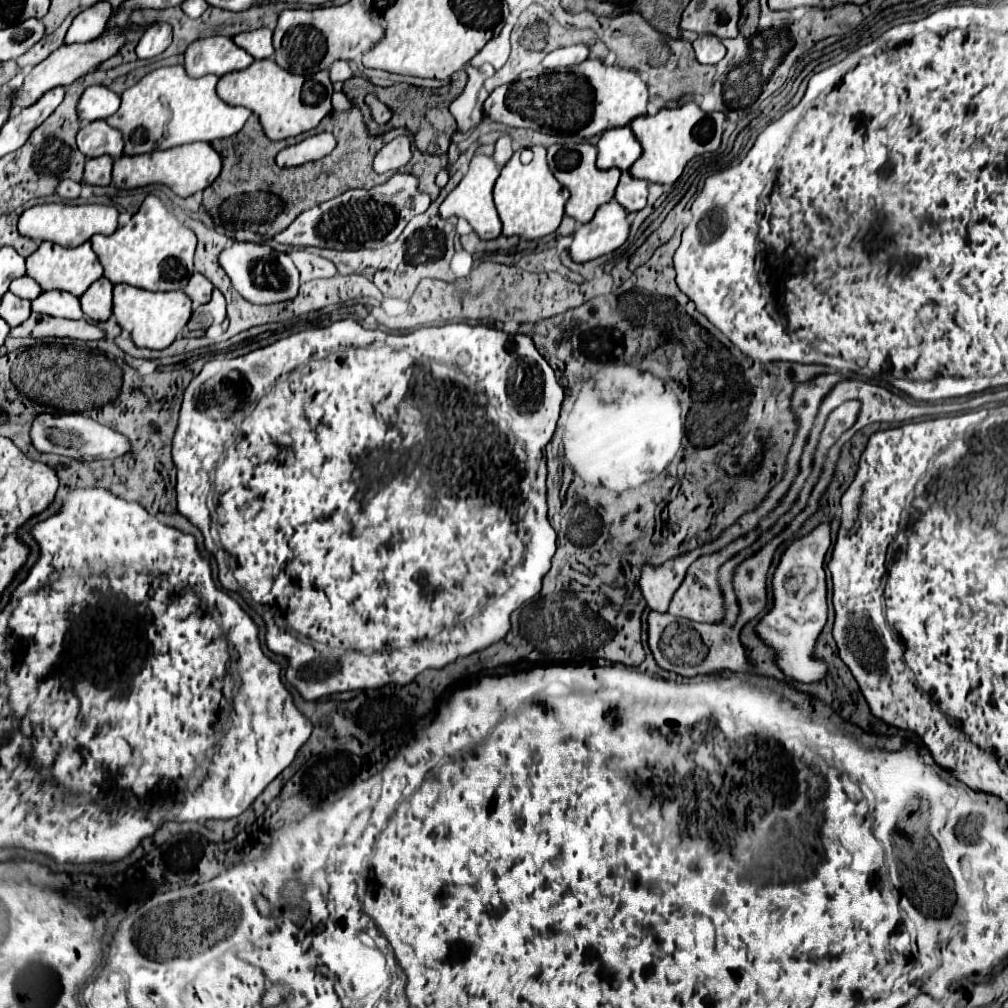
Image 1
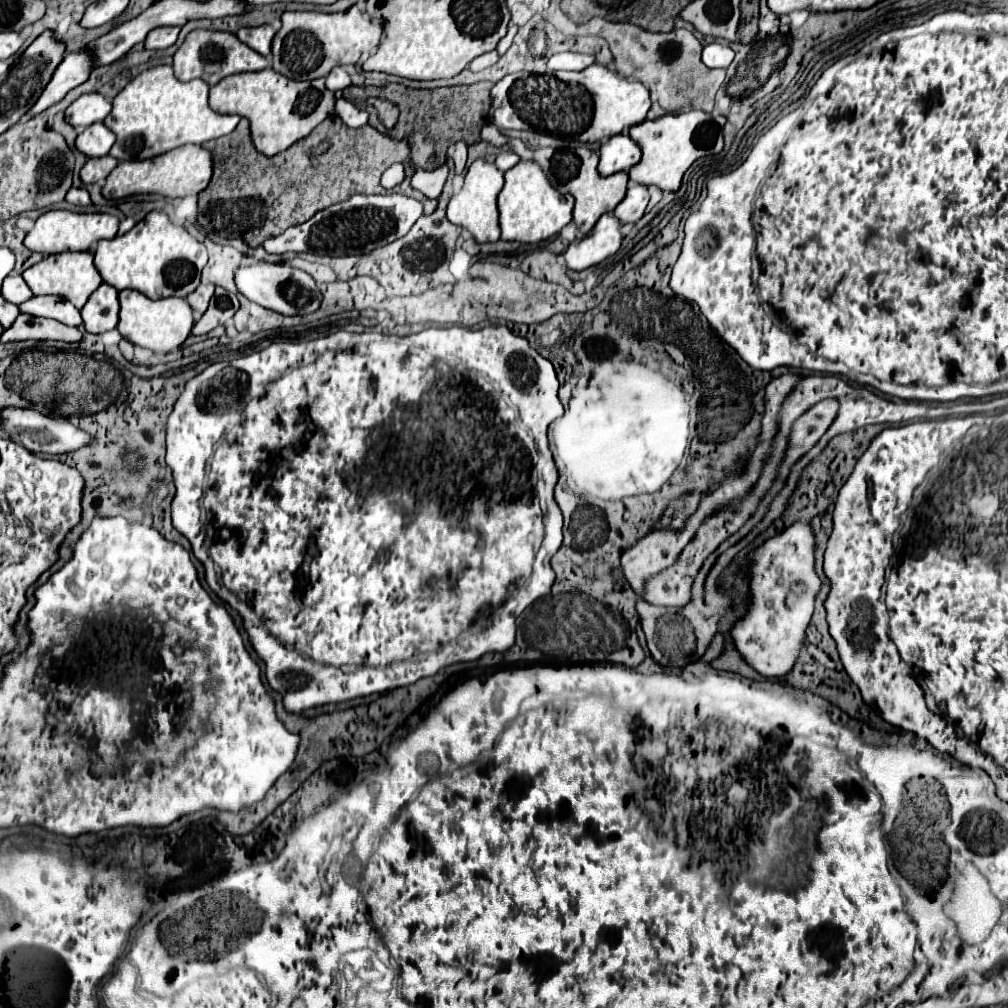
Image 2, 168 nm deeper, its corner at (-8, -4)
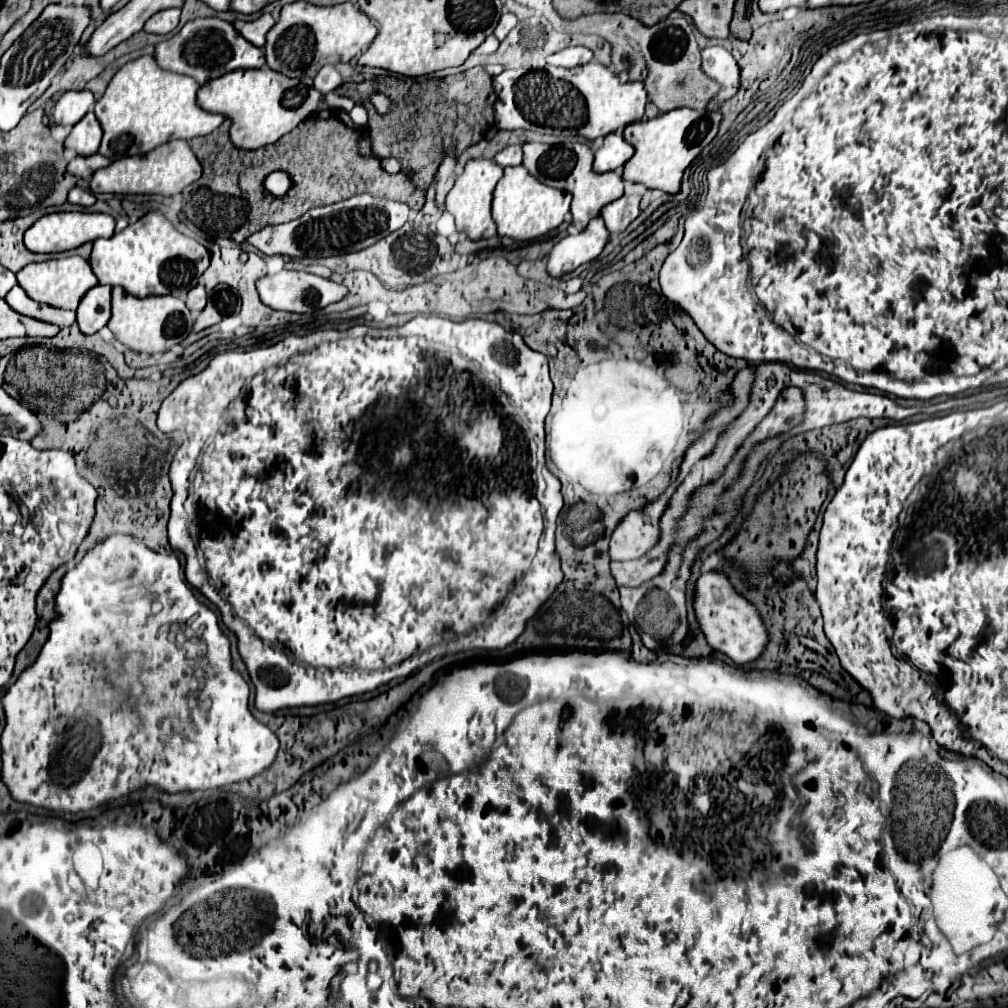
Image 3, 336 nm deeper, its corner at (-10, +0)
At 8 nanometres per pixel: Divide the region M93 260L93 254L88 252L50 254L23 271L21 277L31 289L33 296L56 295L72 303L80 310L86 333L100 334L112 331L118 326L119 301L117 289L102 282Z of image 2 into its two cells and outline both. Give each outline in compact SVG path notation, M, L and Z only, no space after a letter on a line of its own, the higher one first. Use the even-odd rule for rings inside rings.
M88 252L50 254L44 256L44 259L36 265L31 265L29 269L23 271L21 277L24 278L26 285L31 289L33 296L56 295L82 310L90 295L103 283L93 260L93 254Z
M102 283L88 298L80 310L86 333L104 333L118 326L118 291L112 285Z

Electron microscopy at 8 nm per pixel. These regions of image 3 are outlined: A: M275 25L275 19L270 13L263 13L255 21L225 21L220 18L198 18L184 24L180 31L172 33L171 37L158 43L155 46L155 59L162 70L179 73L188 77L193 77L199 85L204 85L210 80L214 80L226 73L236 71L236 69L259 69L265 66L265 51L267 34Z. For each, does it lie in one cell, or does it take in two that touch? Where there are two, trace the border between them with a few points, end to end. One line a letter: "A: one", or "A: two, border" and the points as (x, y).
A: two, border (233, 22), (235, 30), (243, 38), (262, 48)

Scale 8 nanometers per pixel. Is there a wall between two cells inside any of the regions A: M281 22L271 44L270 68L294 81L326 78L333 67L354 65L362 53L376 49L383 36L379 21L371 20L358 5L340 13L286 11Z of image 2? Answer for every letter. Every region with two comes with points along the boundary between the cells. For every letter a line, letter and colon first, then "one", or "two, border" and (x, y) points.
A: one

